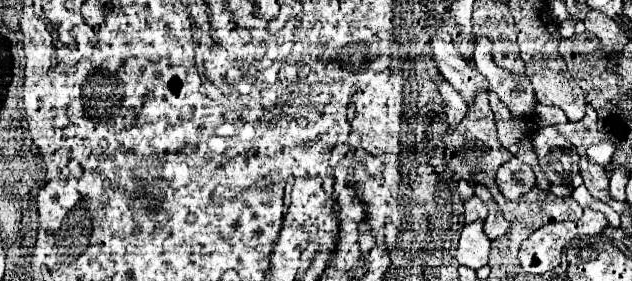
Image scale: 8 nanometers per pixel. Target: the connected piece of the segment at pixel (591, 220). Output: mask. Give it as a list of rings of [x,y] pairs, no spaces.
[[[585,208],[581,220],[577,222],[577,230],[579,236],[593,236],[593,234],[601,234],[601,230],[607,226],[607,220],[601,212],[593,210],[593,208]]]

